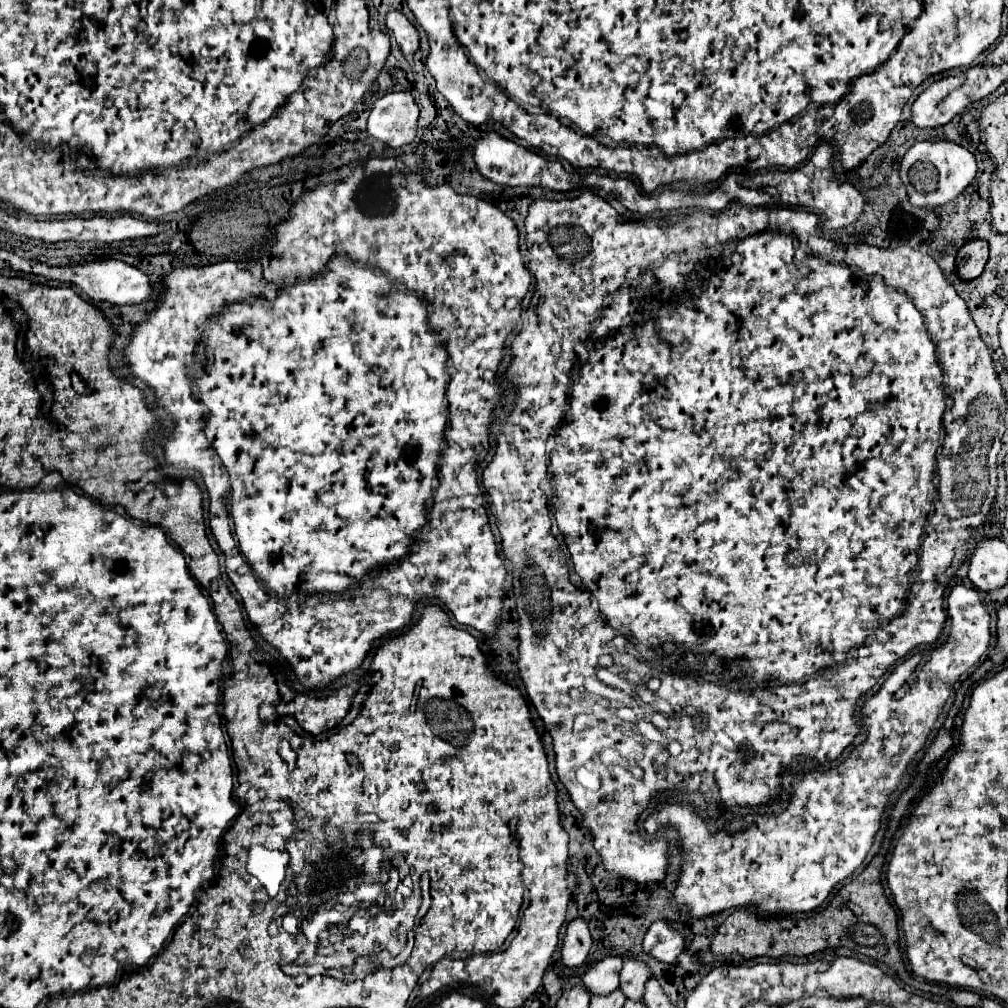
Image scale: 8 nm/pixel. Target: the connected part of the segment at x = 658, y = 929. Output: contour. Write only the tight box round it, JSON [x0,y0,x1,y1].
[644,920,686,962]

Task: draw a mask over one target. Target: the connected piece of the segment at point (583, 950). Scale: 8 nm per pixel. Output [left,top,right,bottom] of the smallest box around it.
[562,918,592,968]

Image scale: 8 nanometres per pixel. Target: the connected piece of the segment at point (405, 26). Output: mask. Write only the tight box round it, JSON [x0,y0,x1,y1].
[386,8,418,56]

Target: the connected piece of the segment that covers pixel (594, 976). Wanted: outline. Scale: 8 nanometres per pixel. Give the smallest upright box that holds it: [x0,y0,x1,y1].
[582,956,622,994]

